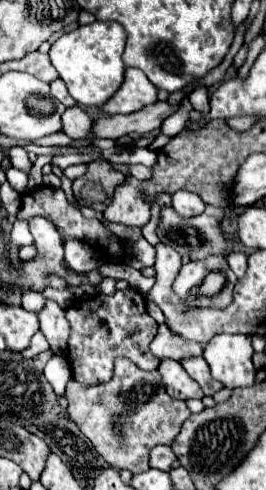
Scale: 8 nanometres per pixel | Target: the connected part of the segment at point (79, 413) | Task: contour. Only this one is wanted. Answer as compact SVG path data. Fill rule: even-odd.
M118 359L114 377L102 385L80 385L78 381L70 379L66 387L66 401L68 401L68 415L80 427L80 431L90 439L94 449L108 461L110 467L128 469L132 473L144 473L150 469L148 453L156 445L170 445L174 437L180 433L182 423L190 417L190 411L184 401L174 399L166 393L158 371L146 373L138 369L128 359Z

